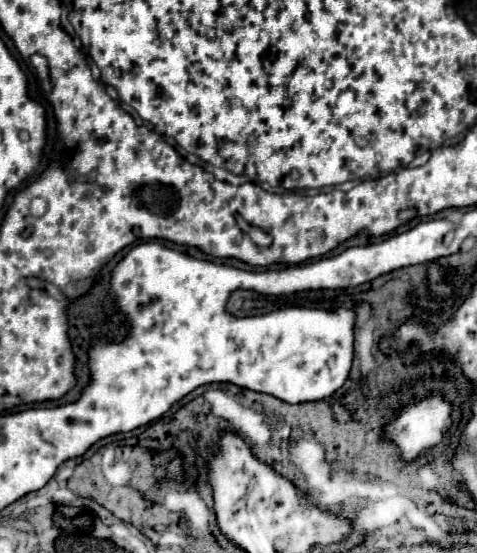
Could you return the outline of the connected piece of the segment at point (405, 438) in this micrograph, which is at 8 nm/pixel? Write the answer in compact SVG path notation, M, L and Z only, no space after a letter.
M427 397L415 405L407 407L405 413L395 417L395 421L387 427L387 435L391 441L395 441L401 447L403 463L409 463L417 455L427 451L429 447L437 445L441 441L443 433L449 429L449 425L451 425L451 405L441 397Z

